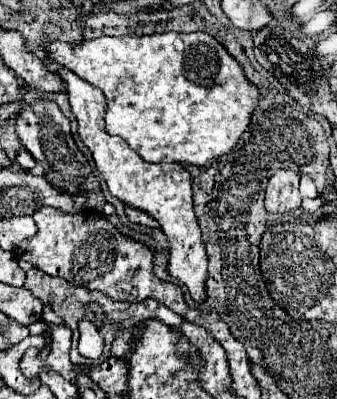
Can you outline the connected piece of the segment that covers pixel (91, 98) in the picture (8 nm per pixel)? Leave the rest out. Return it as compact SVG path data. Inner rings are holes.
M65 71L59 73L65 81L65 91L69 95L71 111L77 117L77 131L81 135L81 141L87 145L87 149L93 155L97 171L103 175L109 193L117 199L121 199L125 205L137 207L151 217L155 217L163 229L163 233L169 237L169 275L179 279L191 293L195 301L205 299L205 277L207 277L207 255L201 239L201 229L197 225L197 217L193 213L193 195L191 195L191 175L185 171L181 163L147 163L143 161L125 139L109 135L105 131L105 97L101 91L89 83L85 83L81 77Z

